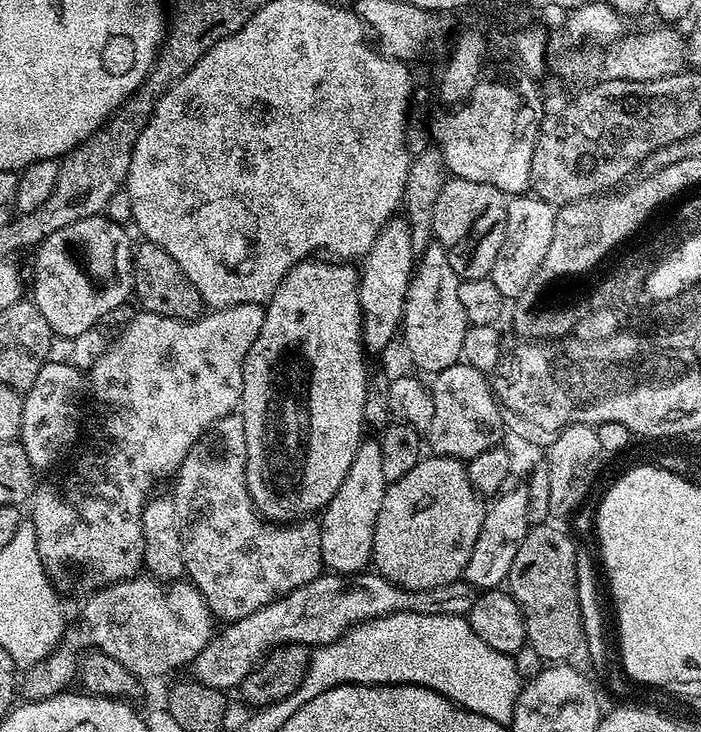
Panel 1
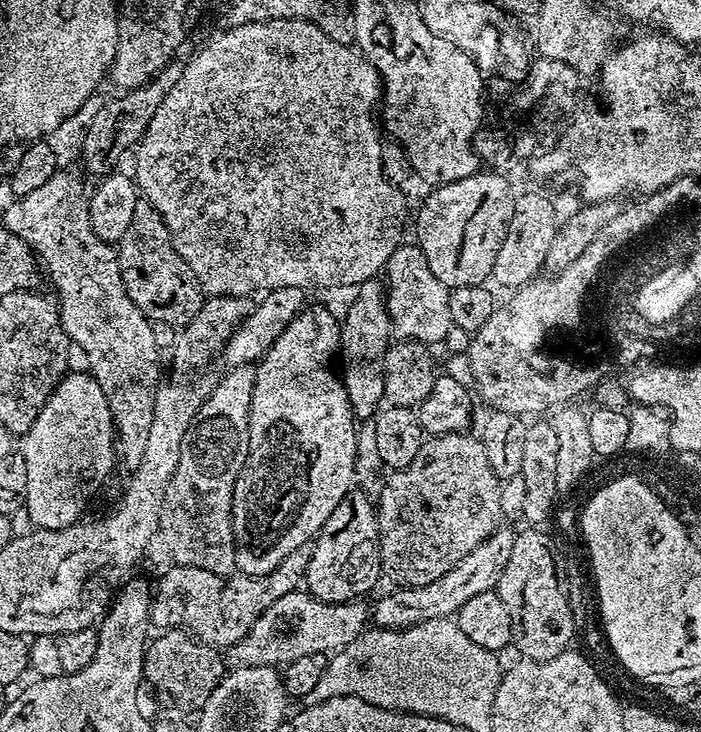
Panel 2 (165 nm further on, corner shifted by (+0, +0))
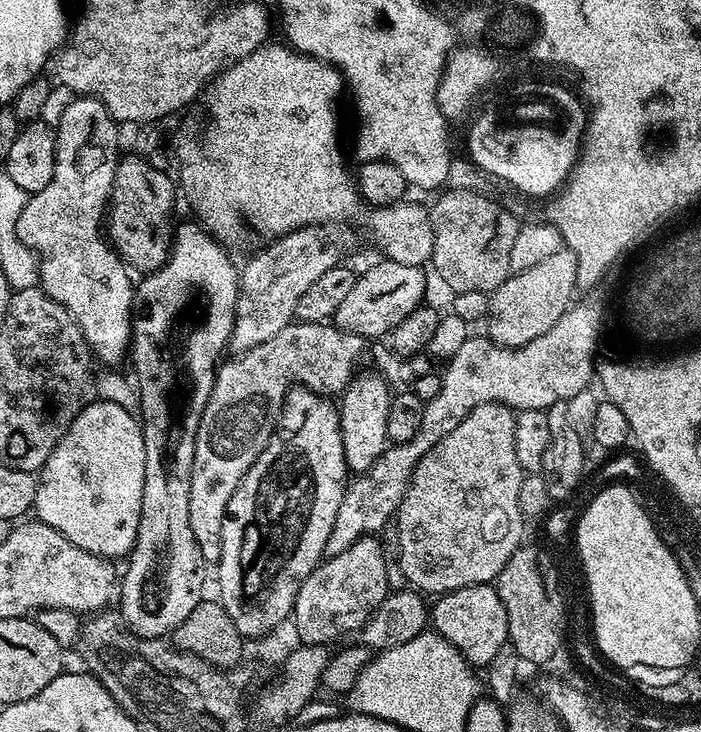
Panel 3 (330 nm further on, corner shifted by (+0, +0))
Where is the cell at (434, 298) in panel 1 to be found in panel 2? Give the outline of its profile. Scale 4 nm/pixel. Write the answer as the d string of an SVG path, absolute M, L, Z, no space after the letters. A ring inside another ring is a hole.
M401 243L386 265L386 299L393 333L400 340L421 340L429 346L447 341L452 326L450 290L430 270L426 254L415 243Z

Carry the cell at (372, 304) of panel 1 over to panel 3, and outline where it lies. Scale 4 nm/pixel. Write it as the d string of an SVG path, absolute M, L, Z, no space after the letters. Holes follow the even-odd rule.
M375 370L363 372L352 377L352 381L344 388L338 400L342 450L346 466L352 474L370 470L390 443L386 434L386 417L390 414L393 389L379 372Z

